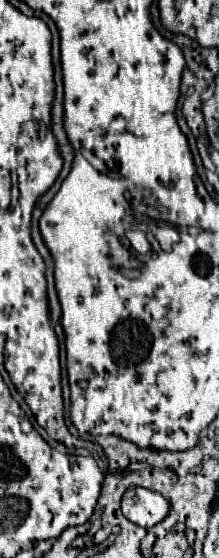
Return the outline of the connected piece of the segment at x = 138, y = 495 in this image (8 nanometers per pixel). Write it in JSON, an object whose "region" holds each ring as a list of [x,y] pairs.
{"region":[[[133,488],[123,494],[121,510],[125,518],[133,524],[149,528],[167,516],[169,502],[159,492],[147,488]]]}

